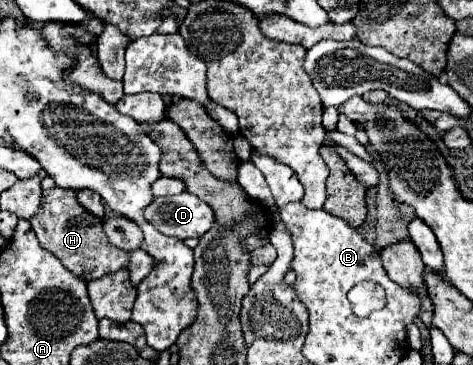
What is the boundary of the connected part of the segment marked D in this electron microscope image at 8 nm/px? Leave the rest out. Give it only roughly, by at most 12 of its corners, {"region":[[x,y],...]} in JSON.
{"region":[[191,193],[157,197],[143,215],[161,233],[201,237],[213,209]]}

